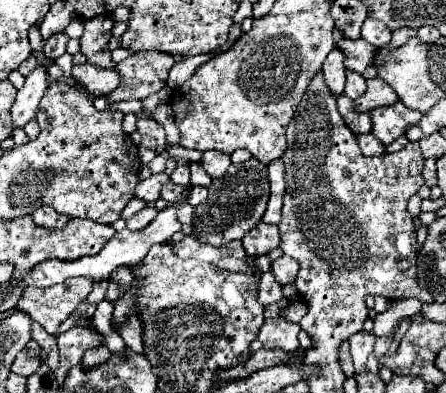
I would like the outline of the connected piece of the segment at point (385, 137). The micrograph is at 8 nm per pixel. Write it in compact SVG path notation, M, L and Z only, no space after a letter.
M400 100L392 106L376 108L370 112L372 116L372 134L382 142L382 144L392 144L398 136L406 132L408 126L418 122L422 116L418 110L406 108Z

